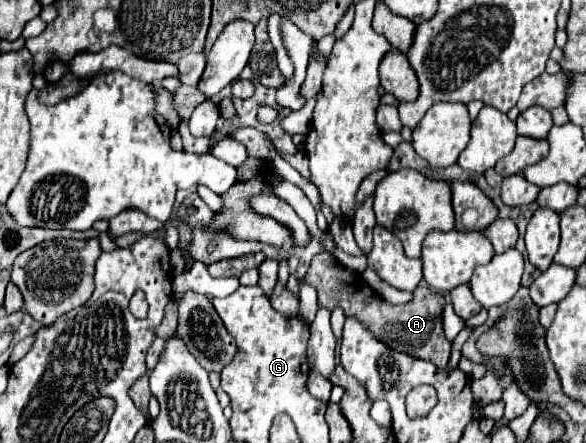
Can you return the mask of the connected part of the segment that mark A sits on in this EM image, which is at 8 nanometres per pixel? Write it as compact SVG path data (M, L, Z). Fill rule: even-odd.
M319 253L311 261L311 267L303 279L299 279L303 285L311 285L317 289L319 295L319 307L335 309L341 307L345 311L345 317L359 319L381 343L387 347L435 363L437 367L445 367L449 363L449 351L451 345L443 333L443 307L445 299L439 293L433 293L429 287L417 287L413 291L413 299L405 305L391 305L385 299L381 299L359 273L347 269L341 265L335 257L329 253Z

